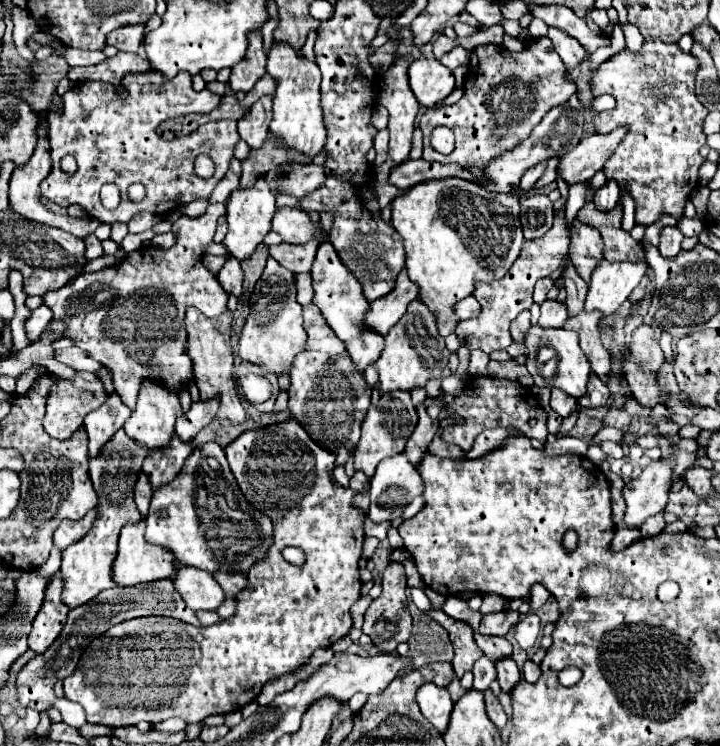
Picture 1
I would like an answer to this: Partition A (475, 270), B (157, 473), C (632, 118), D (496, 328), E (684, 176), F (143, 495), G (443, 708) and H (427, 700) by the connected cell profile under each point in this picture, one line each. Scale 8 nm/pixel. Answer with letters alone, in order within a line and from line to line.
A
B
C E
D
F
G H

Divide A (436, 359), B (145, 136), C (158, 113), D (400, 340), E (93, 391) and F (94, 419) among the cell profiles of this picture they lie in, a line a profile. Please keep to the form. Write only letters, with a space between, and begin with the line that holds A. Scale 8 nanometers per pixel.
A D
B C
E
F

